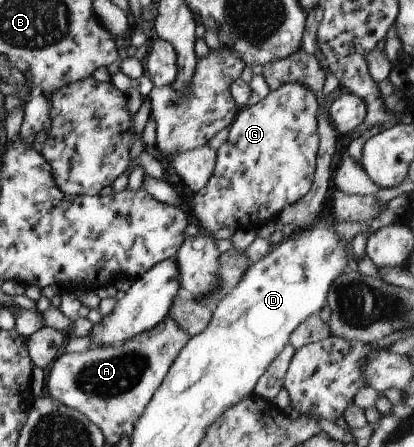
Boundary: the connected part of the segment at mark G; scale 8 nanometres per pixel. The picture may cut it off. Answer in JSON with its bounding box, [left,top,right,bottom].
[187,81,319,234]

